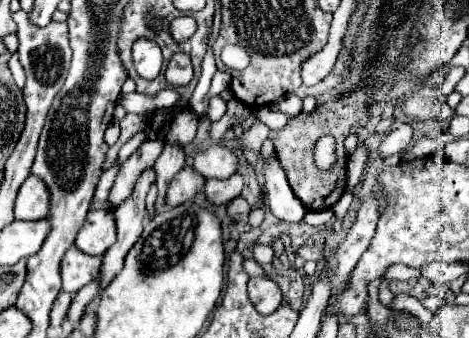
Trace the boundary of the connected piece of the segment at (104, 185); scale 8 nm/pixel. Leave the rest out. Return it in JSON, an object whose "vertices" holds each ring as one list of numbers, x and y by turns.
{"vertices":[[114,163,110,169,106,169,106,171,102,173,102,177,100,177,100,181,98,181,98,187,96,187,94,203,106,203,106,195,110,193,110,187,112,187,118,171,120,171,120,165]]}

